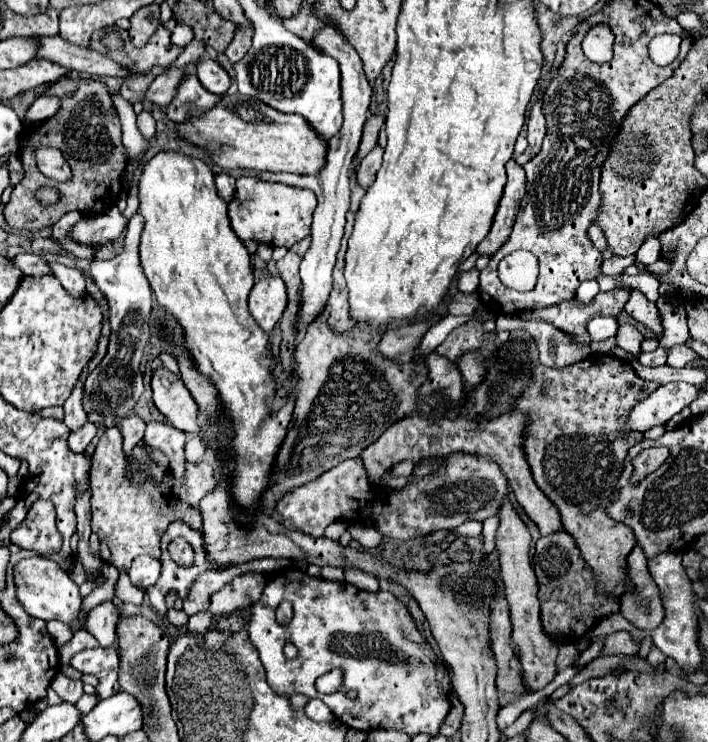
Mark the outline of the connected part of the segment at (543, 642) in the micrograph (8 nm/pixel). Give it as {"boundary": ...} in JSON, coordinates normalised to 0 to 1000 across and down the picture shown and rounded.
{"boundary":[[[715,671],[709,677],[709,685],[703,687],[703,714],[701,714],[701,744],[706,755],[706,771],[715,792],[715,809],[720,814],[720,833],[723,833],[723,860],[729,868],[729,876],[734,879],[734,895],[740,900],[740,919],[749,930],[768,927],[782,911],[785,911],[785,884],[788,871],[768,854],[763,844],[763,811],[760,811],[760,782],[754,774],[754,765],[749,763],[746,739],[749,739],[749,717],[723,685],[720,674]]]}

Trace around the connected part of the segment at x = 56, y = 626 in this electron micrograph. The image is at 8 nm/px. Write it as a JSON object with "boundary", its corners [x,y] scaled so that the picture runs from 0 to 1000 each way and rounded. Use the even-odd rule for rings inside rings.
{"boundary":[[[73,836],[73,838],[68,841],[68,854],[73,857],[73,863],[76,863],[76,868],[79,868],[82,873],[90,871],[90,868],[99,863],[99,857],[105,857],[102,849],[96,846],[96,841],[88,841],[88,838],[79,838],[79,836]]]}

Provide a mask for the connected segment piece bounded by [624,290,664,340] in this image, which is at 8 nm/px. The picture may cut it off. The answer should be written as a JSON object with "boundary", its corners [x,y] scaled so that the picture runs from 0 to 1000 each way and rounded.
{"boundary":[[[895,391],[895,394],[890,396],[890,404],[887,404],[887,410],[881,412],[881,420],[887,420],[898,434],[910,437],[929,458],[935,456],[938,442],[935,442],[932,420],[929,420],[929,415],[927,415],[924,407],[915,407],[915,404],[910,402],[907,394]]]}

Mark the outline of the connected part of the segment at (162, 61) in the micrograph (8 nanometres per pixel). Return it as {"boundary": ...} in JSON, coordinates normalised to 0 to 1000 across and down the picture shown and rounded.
{"boundary":[[[223,35],[220,43],[212,49],[209,59],[201,62],[201,65],[186,62],[184,51],[175,43],[172,43],[172,54],[175,54],[172,67],[155,67],[133,46],[127,65],[147,70],[155,78],[161,78],[164,84],[181,89],[186,94],[186,100],[189,97],[209,97],[215,89],[240,89],[240,86],[246,86],[246,78],[251,73],[257,73],[257,65],[246,62],[240,57],[240,43],[232,35]]]}

